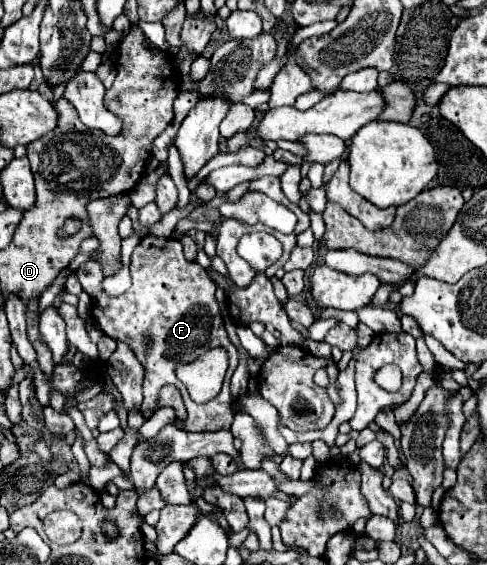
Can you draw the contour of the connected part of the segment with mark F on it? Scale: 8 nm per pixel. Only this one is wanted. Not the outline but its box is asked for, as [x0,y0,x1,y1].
[77,235,237,431]

